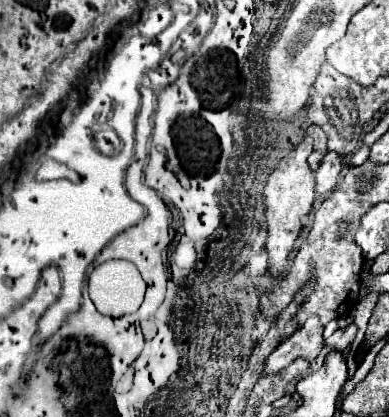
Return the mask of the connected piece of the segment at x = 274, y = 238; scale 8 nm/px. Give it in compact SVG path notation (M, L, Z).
M305 138L295 150L291 150L271 172L265 184L265 216L267 216L267 244L265 250L269 254L269 272L273 278L281 278L285 274L289 254L301 234L301 218L309 216L315 202L315 174L307 164L307 156L311 154L311 140Z

